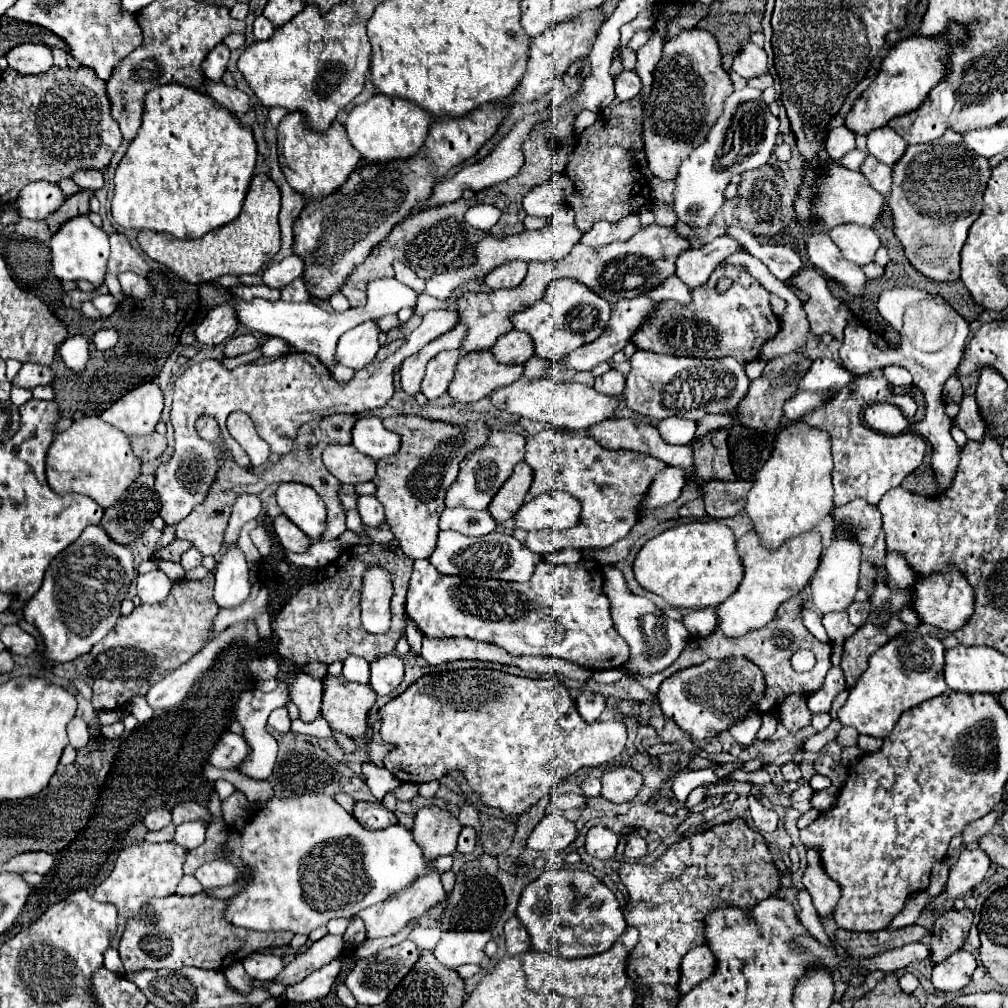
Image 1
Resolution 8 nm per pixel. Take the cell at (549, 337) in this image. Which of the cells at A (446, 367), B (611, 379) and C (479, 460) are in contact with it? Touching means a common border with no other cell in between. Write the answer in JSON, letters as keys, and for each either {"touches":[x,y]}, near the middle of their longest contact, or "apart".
{"A":"apart","B":"apart","C":"apart"}

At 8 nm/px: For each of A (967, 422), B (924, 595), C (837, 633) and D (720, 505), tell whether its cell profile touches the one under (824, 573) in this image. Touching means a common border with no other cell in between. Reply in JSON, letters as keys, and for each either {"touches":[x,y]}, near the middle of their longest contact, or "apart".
{"A":"apart","B":"apart","C":{"touches":[833,611]},"D":"apart"}

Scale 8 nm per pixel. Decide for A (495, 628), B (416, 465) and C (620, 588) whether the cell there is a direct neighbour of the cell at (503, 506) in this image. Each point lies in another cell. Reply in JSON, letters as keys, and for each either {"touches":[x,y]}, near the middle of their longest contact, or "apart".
{"A":"apart","B":"apart","C":"apart"}

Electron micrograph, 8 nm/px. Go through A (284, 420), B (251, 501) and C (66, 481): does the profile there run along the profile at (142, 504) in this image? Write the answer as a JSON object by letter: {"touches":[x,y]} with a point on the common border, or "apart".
{"A":{"touches":[158,497]},"B":"apart","C":{"touches":[121,496]}}

